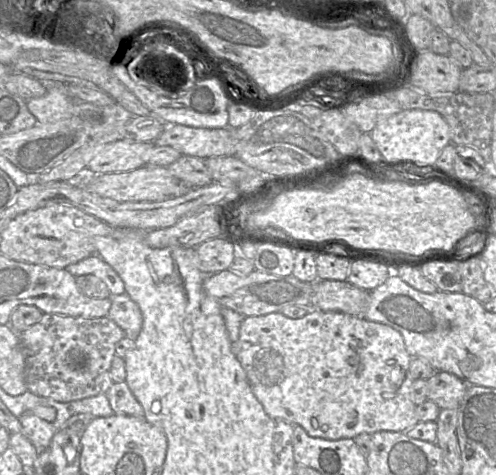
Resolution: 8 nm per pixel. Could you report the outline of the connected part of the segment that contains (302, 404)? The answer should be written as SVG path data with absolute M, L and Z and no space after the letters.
M316 308L309 309L305 316L298 319L289 318L281 312L246 316L241 322L238 340L232 343L232 351L245 370L252 392L262 404L264 411L273 420L284 420L292 425L300 425L312 437L337 440L353 439L362 433L373 434L378 431L405 433L419 422L416 416L416 405L411 400L411 385L414 381L410 372L412 357L406 349L403 336L388 325L367 320L363 316L352 316L339 311L322 311Z

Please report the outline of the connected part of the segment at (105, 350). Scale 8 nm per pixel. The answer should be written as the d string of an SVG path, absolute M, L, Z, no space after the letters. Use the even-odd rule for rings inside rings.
M45 313L38 323L17 334L24 355L27 391L61 403L107 392L113 383L110 368L115 346L126 336L107 316L86 319Z

